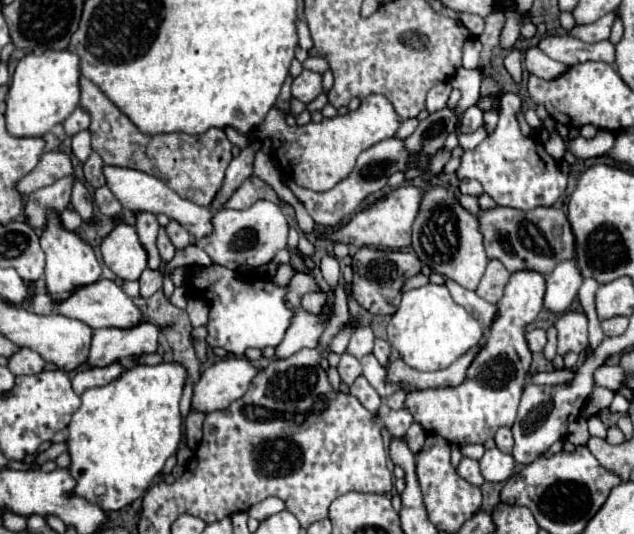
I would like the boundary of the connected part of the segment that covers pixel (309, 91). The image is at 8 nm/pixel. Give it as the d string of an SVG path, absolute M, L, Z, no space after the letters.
M307 69L299 77L295 77L291 85L291 95L303 103L311 103L317 95L321 95L321 91L321 75Z

